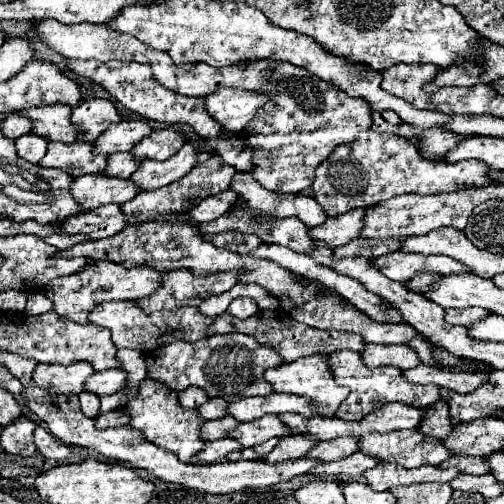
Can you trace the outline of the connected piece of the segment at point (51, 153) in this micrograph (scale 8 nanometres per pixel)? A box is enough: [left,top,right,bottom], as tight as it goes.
[39,141,107,177]

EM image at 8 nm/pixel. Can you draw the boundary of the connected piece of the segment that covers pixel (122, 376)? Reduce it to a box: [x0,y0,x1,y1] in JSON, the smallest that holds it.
[83,369,127,397]

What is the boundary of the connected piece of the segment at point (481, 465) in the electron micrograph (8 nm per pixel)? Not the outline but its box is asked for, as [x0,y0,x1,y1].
[439,457,489,475]

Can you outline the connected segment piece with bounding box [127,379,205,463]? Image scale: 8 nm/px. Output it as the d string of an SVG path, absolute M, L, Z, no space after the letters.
M143 379L139 395L127 403L127 409L131 413L131 427L143 431L147 441L175 453L179 461L191 461L195 453L199 453L205 445L205 441L199 439L199 429L203 425L203 419L197 415L195 409L185 409L177 401L177 393L169 387L163 387L163 383Z

